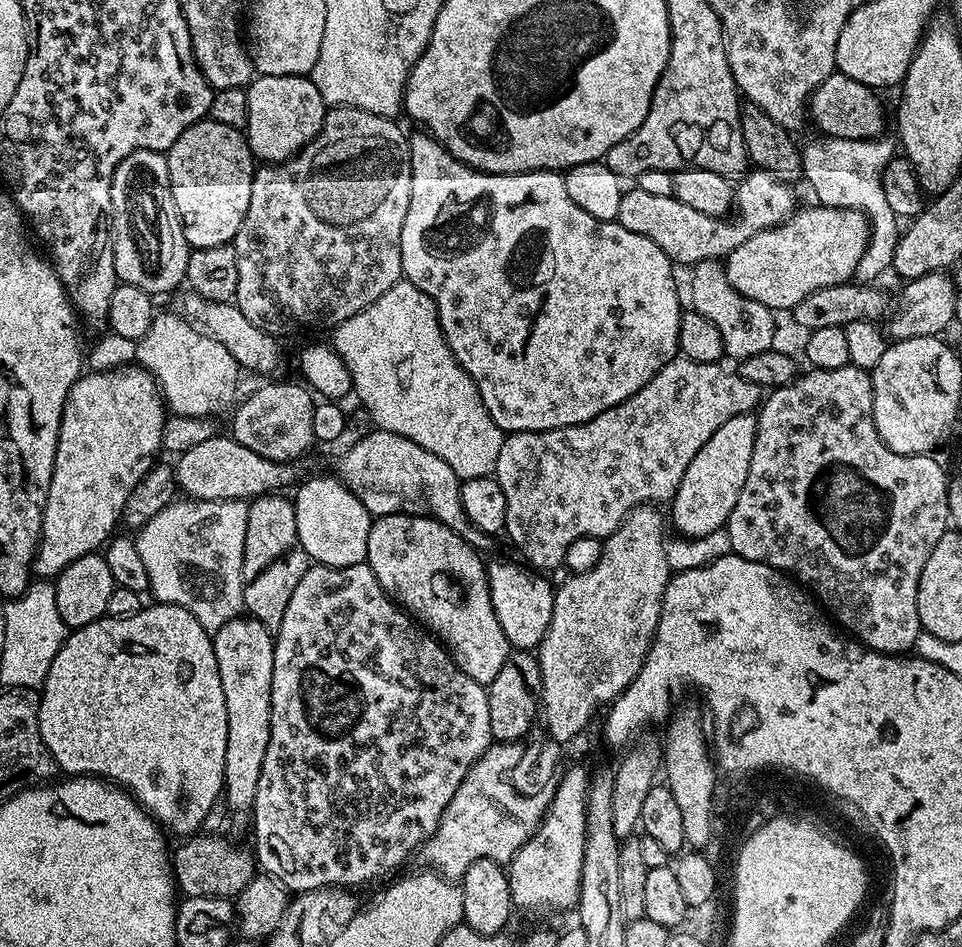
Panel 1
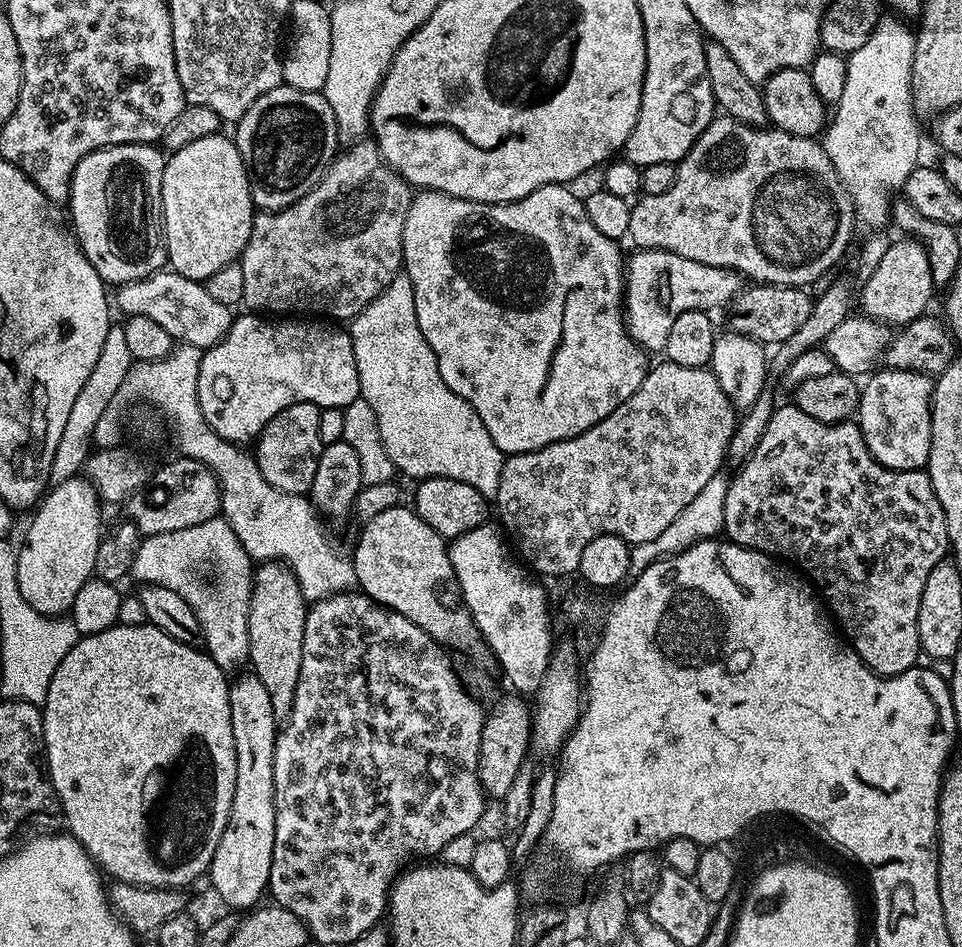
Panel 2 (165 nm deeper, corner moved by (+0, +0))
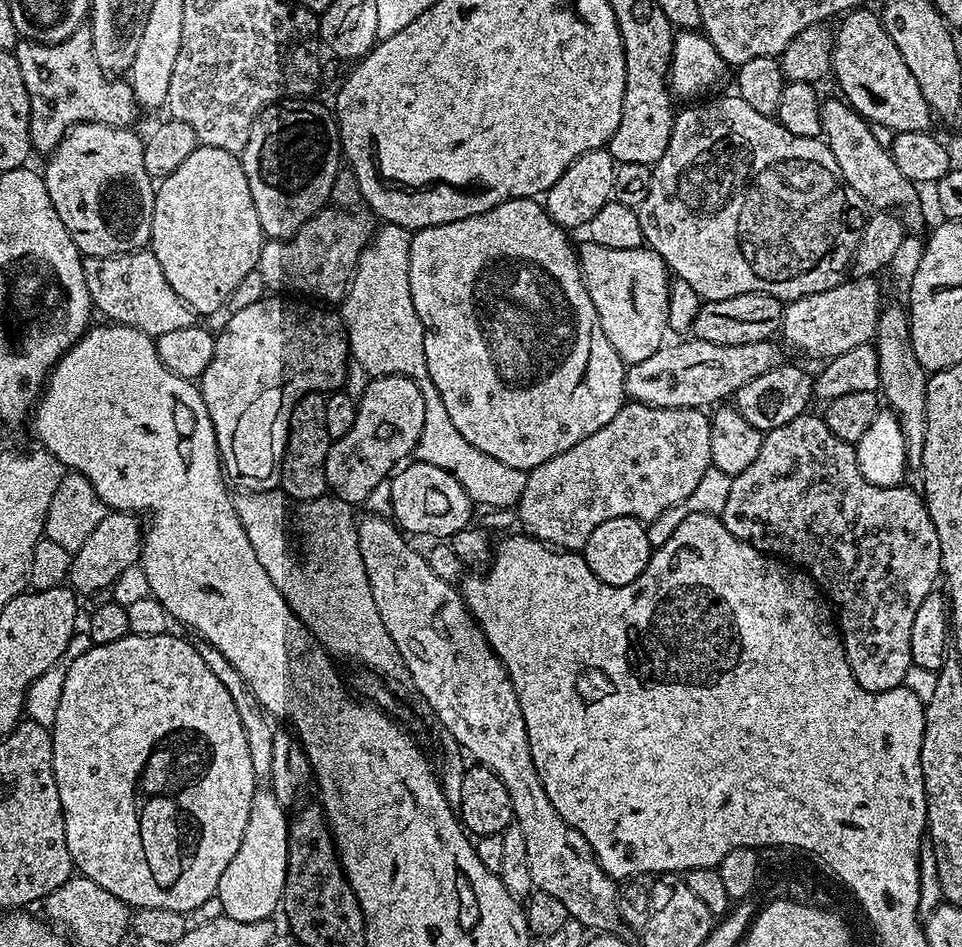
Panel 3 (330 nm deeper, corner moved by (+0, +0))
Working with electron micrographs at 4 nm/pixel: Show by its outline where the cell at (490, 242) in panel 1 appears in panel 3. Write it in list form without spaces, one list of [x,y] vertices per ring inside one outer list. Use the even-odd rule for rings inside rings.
[[[521,198],[518,200],[507,200],[490,210],[486,210],[482,214],[471,216],[470,218],[462,218],[458,222],[446,222],[438,226],[415,229],[412,232],[412,241],[410,242],[410,298],[414,298],[414,310],[418,310],[418,318],[424,327],[424,349],[426,350],[428,377],[434,382],[442,402],[446,405],[446,410],[450,413],[450,420],[454,422],[455,428],[458,429],[458,434],[462,434],[462,438],[466,438],[466,442],[470,442],[470,446],[478,446],[478,450],[482,450],[482,454],[490,454],[490,458],[498,458],[498,462],[506,462],[506,466],[517,468],[526,473],[531,472],[533,468],[542,466],[542,462],[546,462],[550,458],[570,450],[570,446],[578,446],[578,442],[582,442],[582,438],[590,438],[590,434],[594,434],[594,430],[602,430],[602,426],[606,426],[606,422],[610,422],[610,418],[614,418],[614,414],[618,414],[620,407],[626,403],[626,393],[624,391],[626,365],[624,359],[614,350],[614,346],[610,346],[610,342],[604,336],[604,331],[596,323],[594,302],[590,302],[590,294],[584,285],[583,276],[580,275],[580,258],[574,244],[572,248],[571,242],[568,241],[568,236],[569,233],[562,225],[554,222],[554,218],[550,218],[548,209],[544,207],[539,199]]]

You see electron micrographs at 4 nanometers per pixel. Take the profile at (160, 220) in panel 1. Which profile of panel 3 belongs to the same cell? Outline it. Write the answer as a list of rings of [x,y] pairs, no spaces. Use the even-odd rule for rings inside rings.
[[[79,124],[74,126],[62,143],[47,157],[48,165],[42,168],[46,190],[50,190],[50,202],[62,218],[62,226],[70,230],[70,238],[85,257],[117,256],[145,251],[152,242],[154,222],[154,198],[156,184],[146,172],[143,157],[144,140],[131,127],[115,128],[109,124]]]

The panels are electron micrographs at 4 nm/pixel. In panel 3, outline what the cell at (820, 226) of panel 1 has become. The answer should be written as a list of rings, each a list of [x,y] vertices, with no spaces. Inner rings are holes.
[[[585,242],[579,245],[580,275],[594,302],[596,323],[605,338],[624,359],[625,365],[650,358],[664,347],[668,331],[668,285],[670,273],[663,258],[652,248],[641,246],[618,250]]]

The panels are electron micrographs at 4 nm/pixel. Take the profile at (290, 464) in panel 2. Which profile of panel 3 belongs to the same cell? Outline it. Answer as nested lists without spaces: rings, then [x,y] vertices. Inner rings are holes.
[[[311,392],[296,401],[288,423],[288,445],[280,463],[280,483],[289,501],[317,500],[329,491],[326,482],[326,454],[330,441],[326,434],[326,399],[321,393]]]

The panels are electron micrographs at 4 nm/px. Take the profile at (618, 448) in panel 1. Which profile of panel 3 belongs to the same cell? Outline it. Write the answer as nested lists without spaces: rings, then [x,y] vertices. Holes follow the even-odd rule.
[[[624,403],[618,410],[618,414],[614,414],[614,418],[610,418],[610,422],[606,422],[606,426],[602,426],[602,430],[594,430],[594,434],[590,434],[590,438],[582,438],[582,442],[578,442],[578,446],[570,446],[570,450],[542,462],[542,466],[533,468],[528,473],[526,490],[522,490],[522,498],[518,505],[519,526],[524,527],[521,529],[527,535],[533,536],[535,540],[543,540],[545,544],[553,548],[580,550],[590,538],[590,534],[594,534],[594,530],[598,530],[598,526],[602,526],[602,522],[610,522],[610,518],[629,516],[645,522],[658,518],[658,514],[662,514],[662,510],[670,510],[670,506],[678,506],[682,502],[686,502],[686,498],[690,498],[690,493],[698,487],[702,474],[706,474],[706,470],[712,467],[711,425],[709,413],[698,408],[659,408],[649,404]]]

